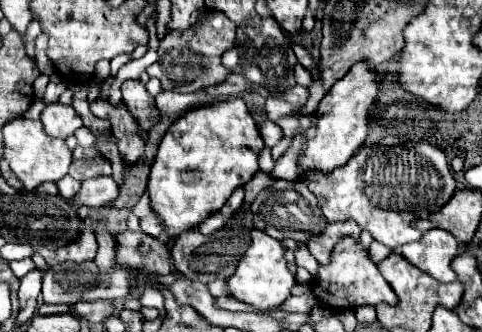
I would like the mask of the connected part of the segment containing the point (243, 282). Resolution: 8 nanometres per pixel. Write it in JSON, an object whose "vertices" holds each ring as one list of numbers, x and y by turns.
{"vertices":[[251,230,251,240,253,242,249,250,241,256,235,274,227,280,227,292,231,298,249,304,255,310,267,312,275,306,281,306,291,296,291,288,295,286,295,276,287,268,287,262,283,258,285,248,279,244,279,240,269,238,261,230]]}

